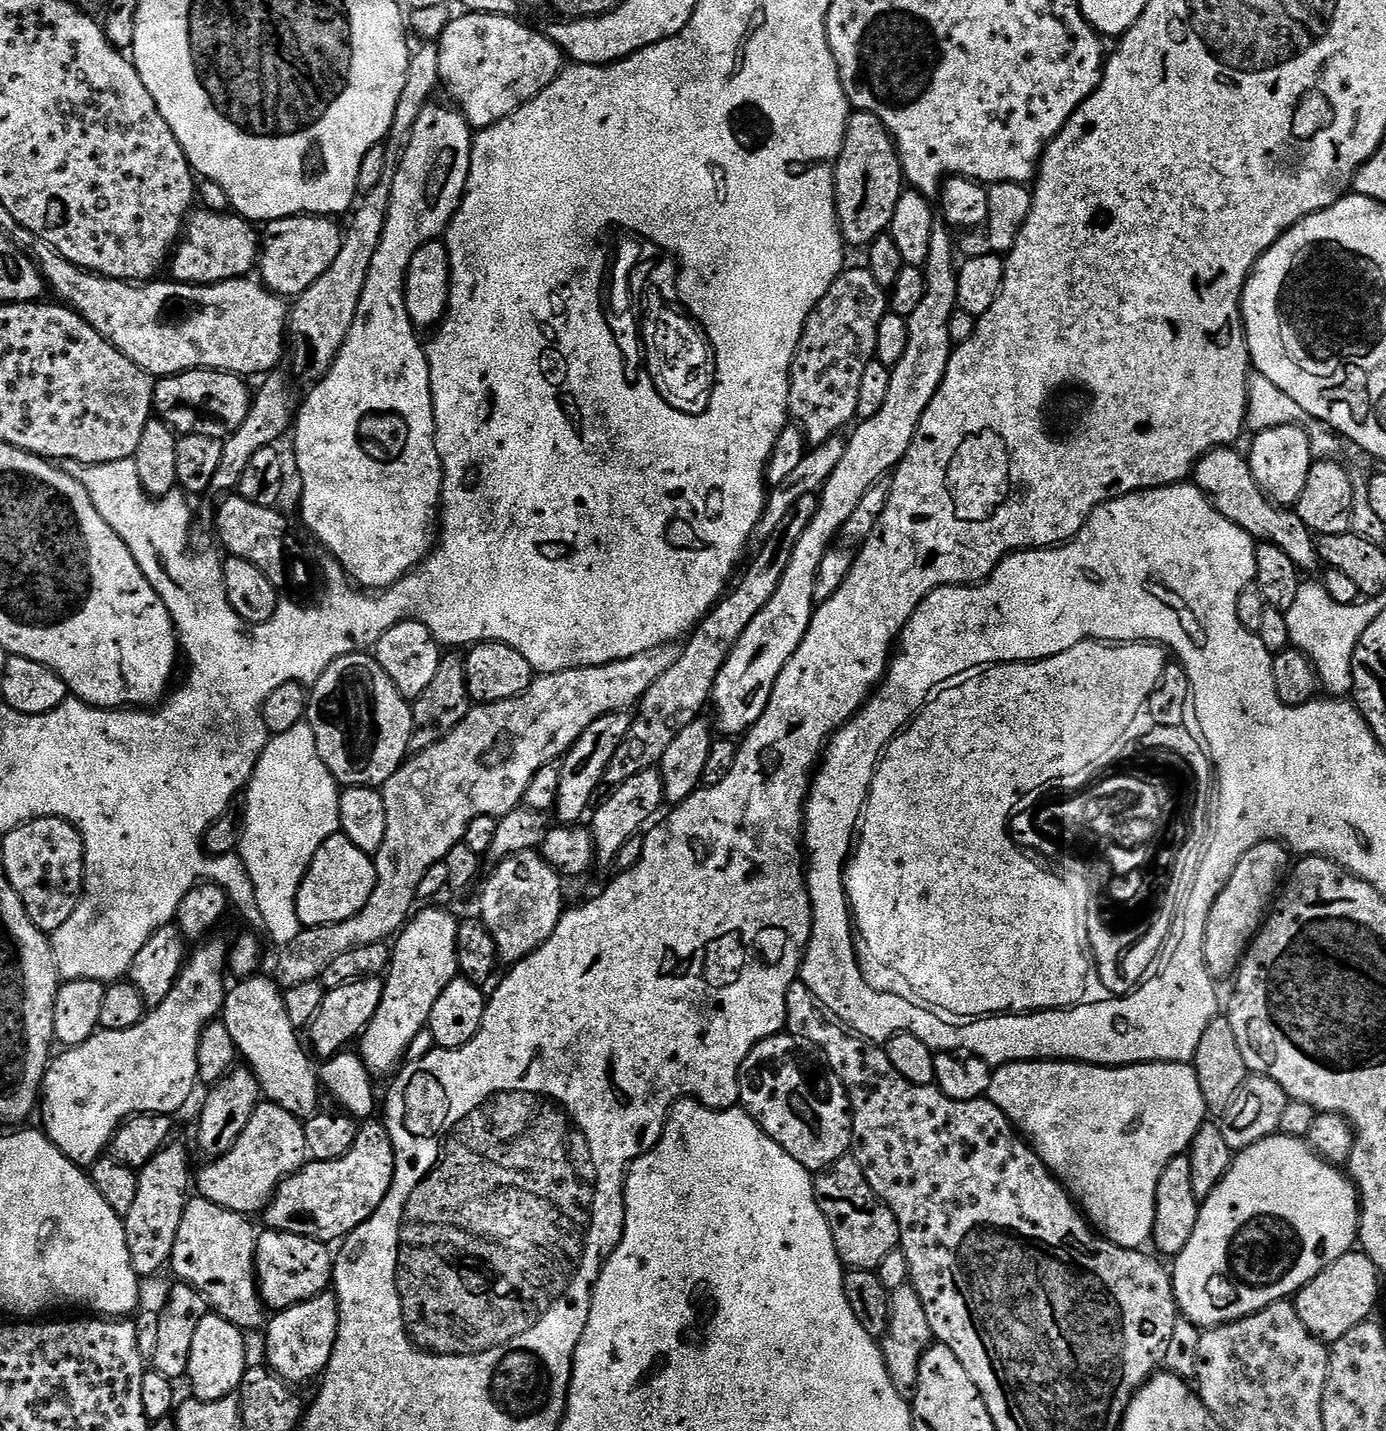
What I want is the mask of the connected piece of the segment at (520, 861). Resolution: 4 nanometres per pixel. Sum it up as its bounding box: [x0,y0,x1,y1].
[479,851,565,966]

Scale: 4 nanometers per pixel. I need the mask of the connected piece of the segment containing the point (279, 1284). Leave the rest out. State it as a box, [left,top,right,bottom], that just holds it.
[256,1231,334,1313]

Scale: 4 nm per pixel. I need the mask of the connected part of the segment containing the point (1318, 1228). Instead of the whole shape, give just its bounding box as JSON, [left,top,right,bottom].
[1170,1134,1360,1330]

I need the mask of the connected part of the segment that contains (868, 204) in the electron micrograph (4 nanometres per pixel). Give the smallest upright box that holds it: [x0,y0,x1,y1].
[836,111,906,246]

